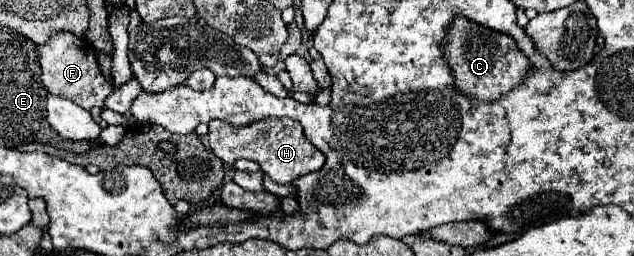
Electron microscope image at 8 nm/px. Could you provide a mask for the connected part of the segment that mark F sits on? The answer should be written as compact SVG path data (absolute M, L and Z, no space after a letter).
M65 31L53 33L47 43L37 45L37 55L41 65L41 81L51 95L67 97L89 111L91 107L103 107L107 95L113 91L113 85L105 79L99 69L95 47L91 47L91 43L81 37L75 37Z

